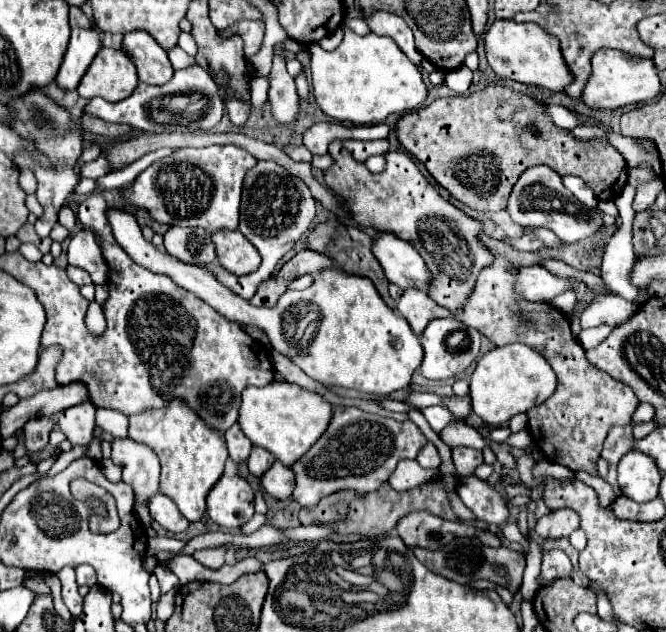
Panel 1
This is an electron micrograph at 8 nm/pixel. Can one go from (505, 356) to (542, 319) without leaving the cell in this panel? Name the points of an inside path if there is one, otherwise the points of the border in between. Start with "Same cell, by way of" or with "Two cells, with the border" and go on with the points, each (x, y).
Two cells, with the border (496, 346), (502, 347), (512, 345), (513, 343), (523, 343), (523, 345), (538, 351), (553, 368), (557, 376), (557, 382)

